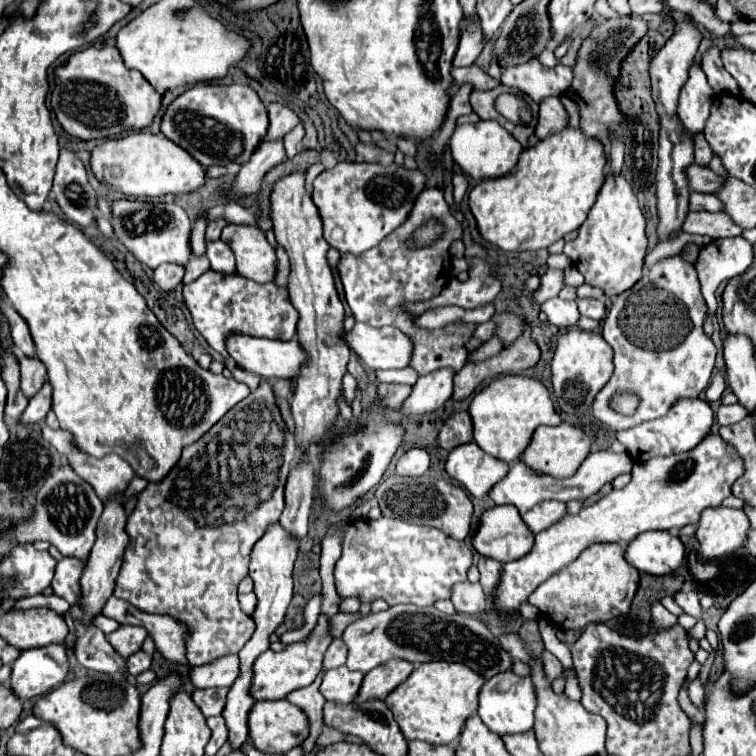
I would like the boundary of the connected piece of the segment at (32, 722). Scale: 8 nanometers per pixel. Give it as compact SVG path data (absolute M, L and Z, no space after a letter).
M29 715L29 717L25 717L25 719L21 719L17 725L15 725L15 731L17 733L27 733L27 731L31 731L31 729L35 729L35 727L39 727L43 721L37 717L35 719L35 715Z

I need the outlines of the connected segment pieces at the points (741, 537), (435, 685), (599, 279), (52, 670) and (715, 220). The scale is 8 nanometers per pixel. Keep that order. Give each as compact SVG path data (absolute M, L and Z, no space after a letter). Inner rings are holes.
M715 507L701 515L695 533L703 561L721 561L745 545L749 519L741 509Z
M429 661L419 663L413 673L385 697L395 721L407 741L421 739L433 745L451 745L459 739L465 721L477 711L477 695L485 677L465 667L463 663Z
M623 175L605 177L593 209L589 211L585 223L579 227L577 239L567 241L563 253L573 259L573 265L583 273L585 283L599 287L605 297L621 295L641 279L643 259L647 253L645 217L639 209L631 185L623 179Z
M45 645L37 649L21 651L13 663L11 689L19 699L33 699L45 695L59 683L63 683L69 663L63 645Z
M689 213L685 223L683 223L683 231L693 233L693 235L711 235L711 237L737 237L743 233L743 229L739 225L735 225L731 221L731 217L727 213Z

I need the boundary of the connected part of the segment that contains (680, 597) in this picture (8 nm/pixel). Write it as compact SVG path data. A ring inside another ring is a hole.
M696 590L679 591L679 593L673 595L673 599L675 599L675 603L677 603L687 615L699 619L702 611L699 595L699 592Z

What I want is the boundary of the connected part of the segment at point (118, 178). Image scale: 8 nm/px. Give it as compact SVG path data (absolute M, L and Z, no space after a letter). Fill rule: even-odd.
M131 133L123 139L109 139L97 145L91 151L91 171L99 183L135 199L195 191L205 181L205 169L185 149L163 135L151 133Z

